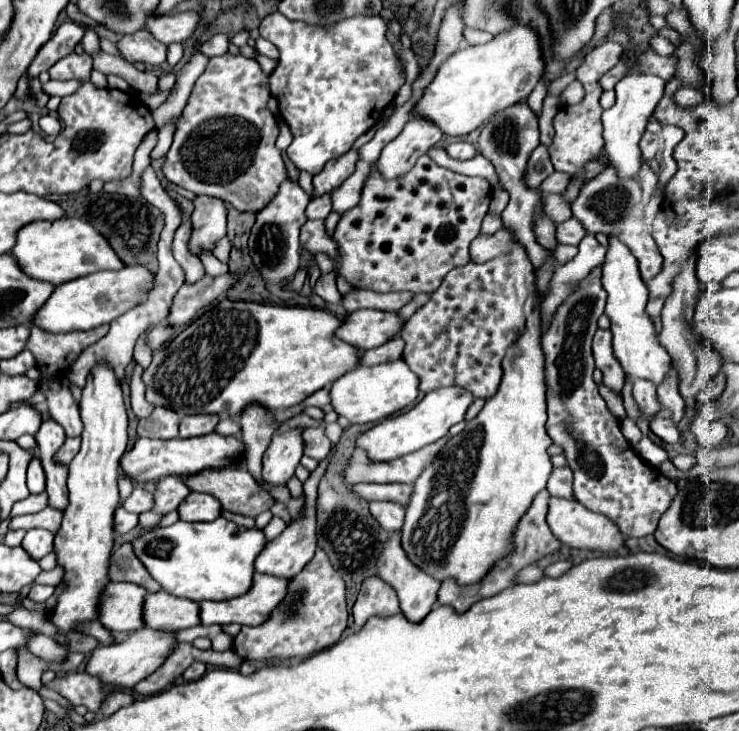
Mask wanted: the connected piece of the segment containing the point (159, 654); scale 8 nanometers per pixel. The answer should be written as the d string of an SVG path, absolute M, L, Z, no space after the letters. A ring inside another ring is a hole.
M141 628L141 630L131 632L119 644L95 648L87 662L85 672L91 676L97 676L101 684L105 686L117 686L117 688L131 690L139 680L147 678L151 672L155 672L155 668L159 668L159 664L163 664L163 660L167 658L167 652L171 652L173 646L175 646L175 640L171 632L165 634L165 632Z

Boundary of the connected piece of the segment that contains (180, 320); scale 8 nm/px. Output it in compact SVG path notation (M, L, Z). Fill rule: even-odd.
M225 274L225 276L217 276L217 278L203 276L197 284L181 286L173 298L173 304L171 304L165 324L169 324L175 330L185 328L201 308L209 306L233 282L235 282L235 278L231 274Z

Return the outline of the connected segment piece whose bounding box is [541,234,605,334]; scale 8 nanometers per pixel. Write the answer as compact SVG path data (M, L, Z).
M587 234L579 244L579 254L567 264L557 266L551 276L551 284L547 288L547 296L541 302L541 332L549 330L549 324L555 316L555 308L559 308L575 288L579 288L581 280L585 280L599 264L605 262L605 246L601 246L593 234Z

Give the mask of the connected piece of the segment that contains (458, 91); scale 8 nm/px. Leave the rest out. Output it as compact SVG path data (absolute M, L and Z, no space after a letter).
M517 24L509 32L497 34L487 44L467 46L467 48L461 48L459 52L455 52L453 56L449 56L439 66L435 80L427 86L423 100L419 100L417 114L433 120L443 130L443 134L463 136L463 134L469 134L471 130L479 128L483 124L483 120L491 118L495 112L527 98L533 92L533 88L539 84L539 80L543 78L543 72L545 72L545 60L543 60L543 52L541 52L539 34L527 24Z

